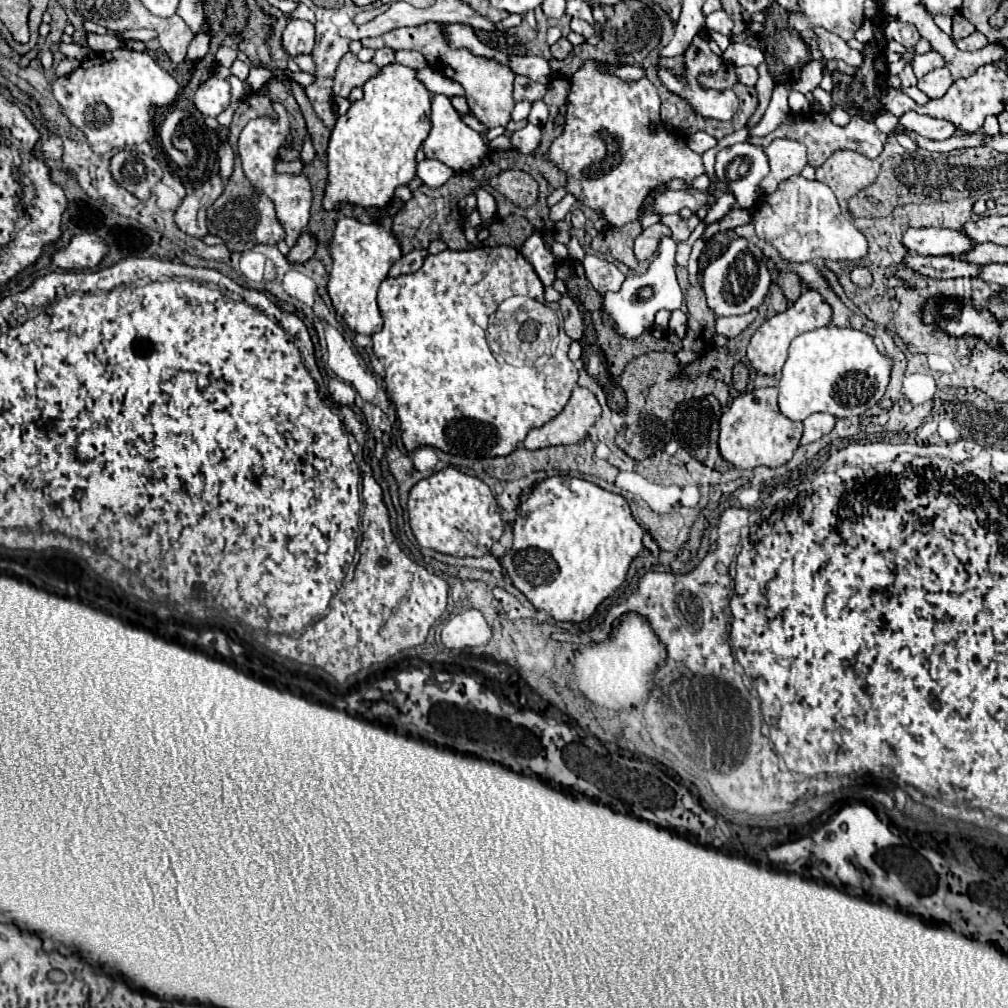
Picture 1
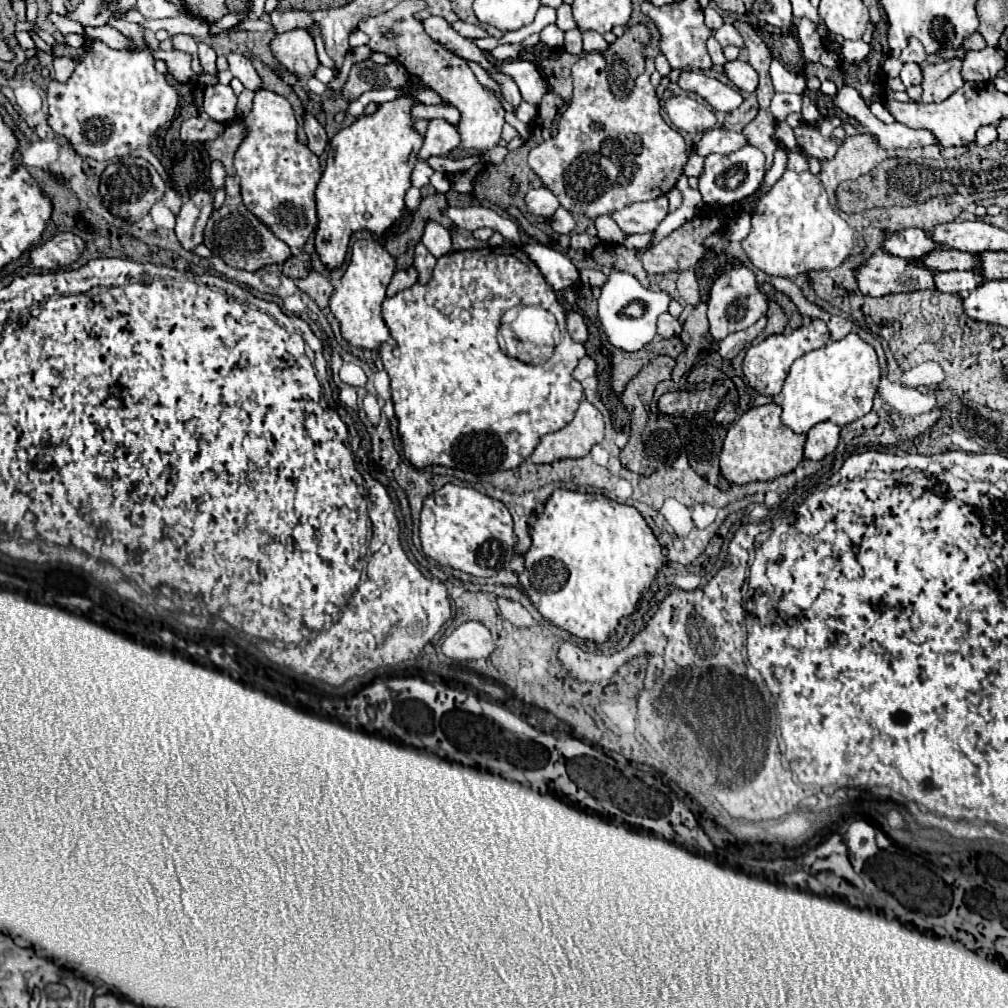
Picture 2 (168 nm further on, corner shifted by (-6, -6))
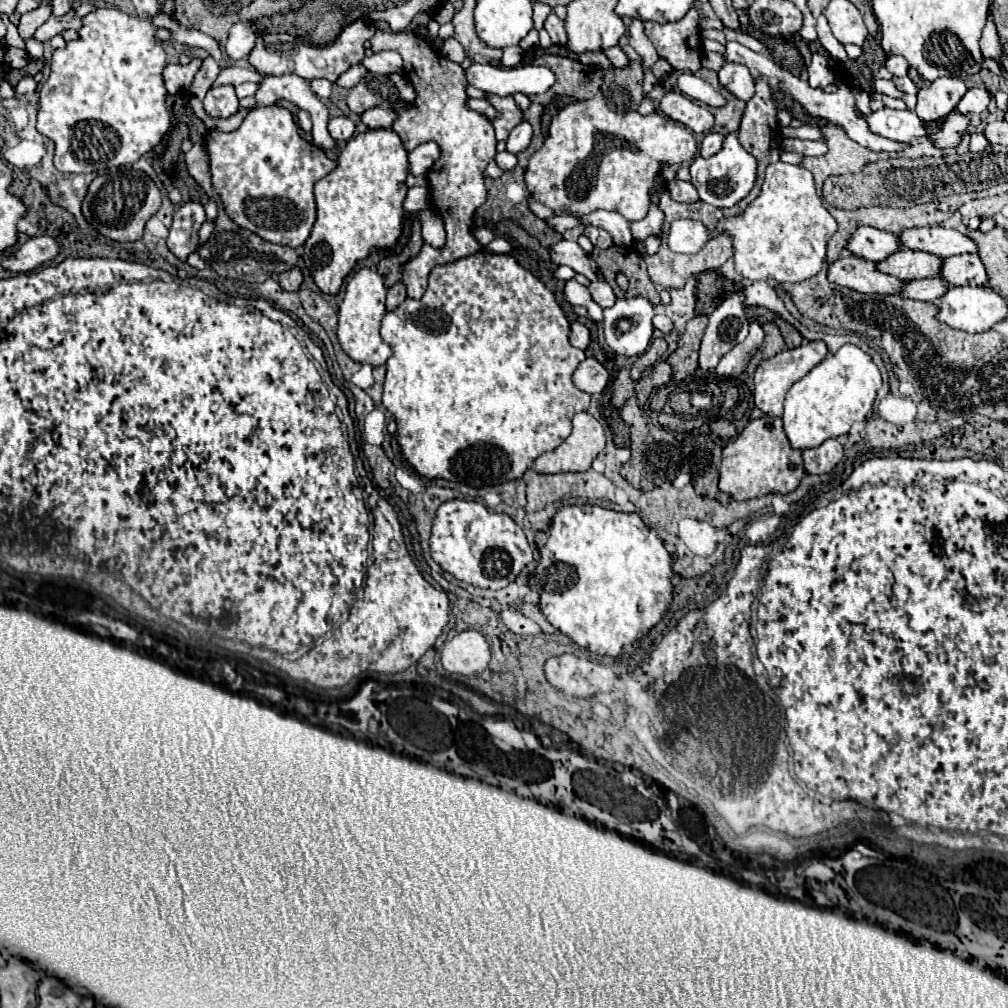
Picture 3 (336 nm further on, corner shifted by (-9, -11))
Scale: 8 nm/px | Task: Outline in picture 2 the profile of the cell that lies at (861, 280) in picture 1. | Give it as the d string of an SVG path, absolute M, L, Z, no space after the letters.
M879 250L857 270L857 284L863 294L879 298L895 292L933 290L933 276L935 272L913 264L913 260L901 260L899 256L889 256L889 252Z

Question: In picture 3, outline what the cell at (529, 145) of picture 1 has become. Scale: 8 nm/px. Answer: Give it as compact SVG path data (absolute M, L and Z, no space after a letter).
M468 99L468 109L478 111L482 115L490 115L490 117L496 117L498 115L498 111L486 99Z

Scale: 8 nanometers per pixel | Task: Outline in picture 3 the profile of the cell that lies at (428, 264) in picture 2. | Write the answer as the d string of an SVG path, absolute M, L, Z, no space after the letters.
M376 31L372 37L372 51L398 51L404 59L404 77L416 89L416 99L412 103L390 105L396 113L392 129L398 133L406 151L416 149L420 143L436 141L440 145L440 157L426 173L426 181L430 187L430 197L436 207L436 213L444 221L446 229L446 245L436 249L432 245L424 245L420 255L408 261L402 269L402 283L406 285L406 293L410 299L420 299L426 291L428 273L436 265L444 265L472 253L478 253L482 245L472 237L472 215L486 201L484 187L484 169L488 161L496 155L496 137L492 123L476 111L466 107L466 75L458 63L452 63L444 55L436 53L434 47L418 37L412 31Z

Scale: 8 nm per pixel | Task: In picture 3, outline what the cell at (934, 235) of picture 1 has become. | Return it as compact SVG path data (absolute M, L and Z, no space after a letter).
M860 227L856 229L856 233L852 233L852 237L848 237L846 249L856 257L878 263L888 255L902 251L902 245L898 237L894 237L892 233L872 229L872 227Z

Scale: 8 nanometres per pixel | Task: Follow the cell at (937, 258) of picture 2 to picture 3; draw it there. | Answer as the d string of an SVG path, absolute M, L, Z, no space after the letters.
M902 249L900 253L892 253L892 257L886 257L884 261L876 263L876 269L900 281L908 281L908 279L936 277L940 273L940 265L942 259L936 255Z

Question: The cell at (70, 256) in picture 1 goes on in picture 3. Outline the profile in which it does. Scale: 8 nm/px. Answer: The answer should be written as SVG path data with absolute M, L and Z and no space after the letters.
M32 237L18 245L18 249L2 259L2 267L14 273L34 271L38 265L52 261L58 255L58 243L52 237Z

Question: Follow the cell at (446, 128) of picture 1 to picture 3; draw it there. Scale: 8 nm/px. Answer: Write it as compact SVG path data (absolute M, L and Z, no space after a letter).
M430 141L424 145L418 145L414 151L408 153L408 171L418 177L418 175L426 175L426 171L434 165L434 161L440 155L440 147Z

